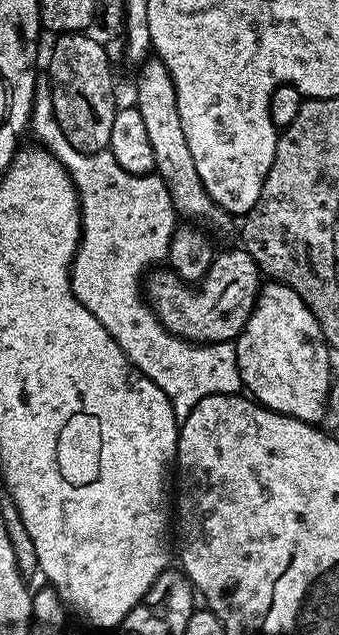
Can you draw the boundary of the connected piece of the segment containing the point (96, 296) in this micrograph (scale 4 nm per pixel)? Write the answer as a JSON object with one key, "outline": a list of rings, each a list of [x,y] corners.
{"outline":[[[46,81],[35,84],[29,131],[32,136],[35,134],[39,138],[36,139],[38,146],[51,152],[55,160],[65,168],[67,176],[71,178],[71,184],[75,187],[75,194],[79,196],[81,238],[79,247],[75,250],[75,257],[71,261],[71,291],[78,303],[85,305],[85,309],[89,309],[89,313],[93,313],[93,317],[97,317],[97,321],[105,325],[105,329],[115,338],[117,345],[121,345],[129,362],[142,375],[149,377],[149,381],[153,381],[153,385],[157,385],[157,389],[161,389],[165,397],[169,397],[176,419],[182,421],[189,417],[189,413],[197,409],[197,401],[205,401],[205,397],[210,395],[240,394],[243,382],[237,369],[234,342],[202,344],[177,337],[172,331],[165,329],[165,325],[145,298],[141,280],[148,274],[152,265],[162,264],[166,260],[167,250],[177,226],[175,206],[169,197],[169,189],[165,189],[165,181],[154,173],[125,173],[125,169],[121,169],[121,165],[117,165],[117,161],[111,156],[110,150],[98,151],[96,155],[86,155],[73,149],[73,145],[65,141],[55,120],[51,108],[51,85]]]}

